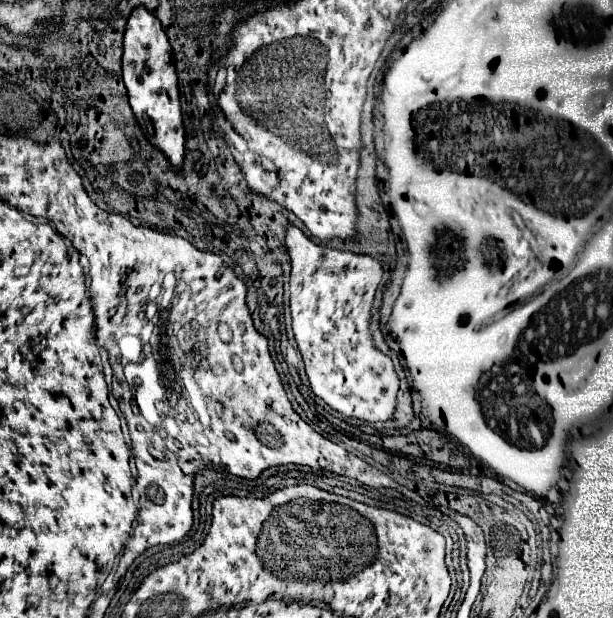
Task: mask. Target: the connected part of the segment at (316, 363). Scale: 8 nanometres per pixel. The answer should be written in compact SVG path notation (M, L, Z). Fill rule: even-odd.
M288 226L286 246L292 260L292 330L312 392L344 416L368 422L390 420L400 380L392 360L374 346L370 334L376 288L384 272L381 263L370 263L372 256L318 246L296 226Z

